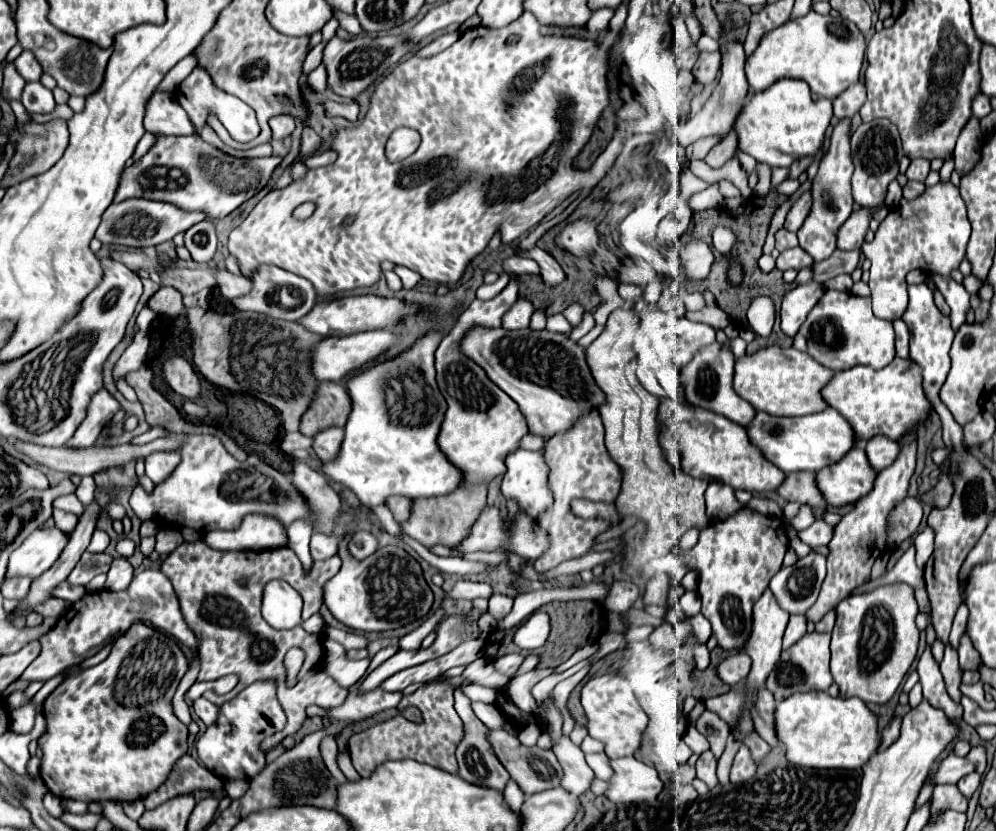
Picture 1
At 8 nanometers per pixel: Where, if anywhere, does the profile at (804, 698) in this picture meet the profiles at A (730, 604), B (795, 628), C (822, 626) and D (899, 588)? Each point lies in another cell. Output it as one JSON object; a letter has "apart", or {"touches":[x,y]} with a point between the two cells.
{"A":"apart","B":"apart","C":"apart","D":{"touches":[852,697]}}

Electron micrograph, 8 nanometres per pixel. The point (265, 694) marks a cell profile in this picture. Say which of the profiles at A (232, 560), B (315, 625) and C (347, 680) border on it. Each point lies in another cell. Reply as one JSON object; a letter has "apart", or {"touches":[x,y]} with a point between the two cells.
{"A":{"touches":[279,701]},"B":"apart","C":"apart"}

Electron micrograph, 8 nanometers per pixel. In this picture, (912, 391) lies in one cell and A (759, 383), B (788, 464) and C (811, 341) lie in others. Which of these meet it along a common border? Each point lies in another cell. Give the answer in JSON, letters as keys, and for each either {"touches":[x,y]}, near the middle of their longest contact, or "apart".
{"A":{"touches":[822,388]},"B":{"touches":[846,420]},"C":{"touches":[866,365]}}

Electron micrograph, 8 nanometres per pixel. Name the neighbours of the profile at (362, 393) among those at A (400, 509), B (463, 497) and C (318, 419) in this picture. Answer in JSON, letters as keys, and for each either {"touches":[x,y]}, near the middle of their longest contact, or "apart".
{"A":{"touches":[399,495]},"B":{"touches":[439,431]},"C":{"touches":[351,404]}}

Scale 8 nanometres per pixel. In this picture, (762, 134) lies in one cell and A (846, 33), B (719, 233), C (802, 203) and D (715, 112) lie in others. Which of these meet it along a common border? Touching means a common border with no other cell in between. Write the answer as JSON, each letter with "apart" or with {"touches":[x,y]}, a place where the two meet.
{"A":{"touches":[787,78]},"B":"apart","C":"apart","D":{"touches":[738,113]}}

